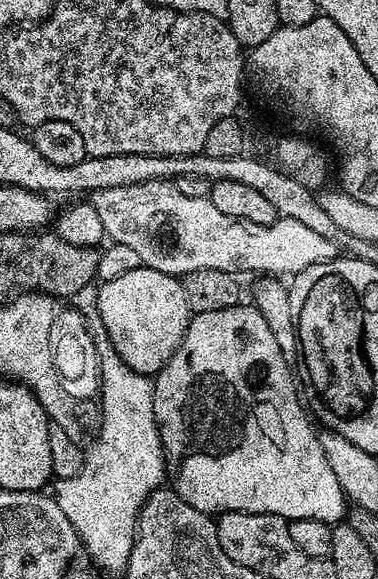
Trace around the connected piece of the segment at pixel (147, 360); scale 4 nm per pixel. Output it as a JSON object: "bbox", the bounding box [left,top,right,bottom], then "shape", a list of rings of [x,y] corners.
{"bbox":[97,266,189,376],"shape":[[[140,266],[107,282],[100,282],[97,287],[97,309],[101,313],[101,321],[105,325],[105,333],[109,333],[109,341],[117,351],[121,361],[142,375],[156,376],[159,370],[177,353],[183,335],[187,331],[189,312],[185,301],[185,289],[176,276],[161,273],[152,267]]]}

